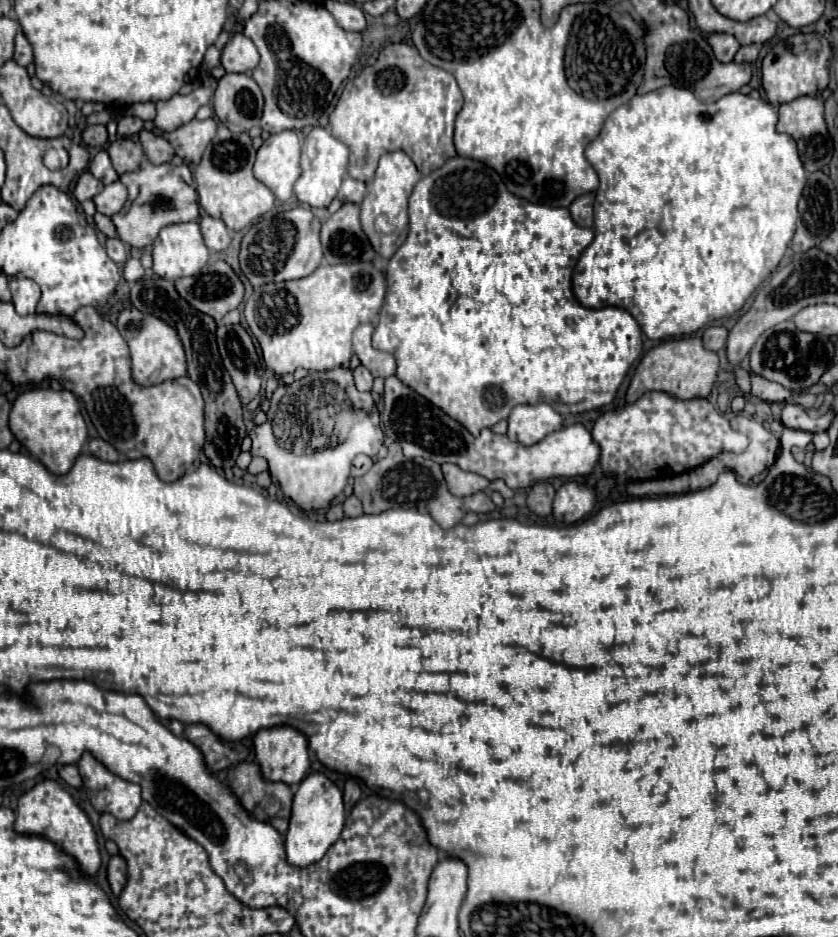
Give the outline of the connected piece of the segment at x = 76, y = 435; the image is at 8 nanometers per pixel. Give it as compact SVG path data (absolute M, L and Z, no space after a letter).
M29 390L21 394L9 416L9 428L15 438L51 472L51 474L67 474L81 454L83 444L87 442L87 426L79 410L77 398L69 390Z

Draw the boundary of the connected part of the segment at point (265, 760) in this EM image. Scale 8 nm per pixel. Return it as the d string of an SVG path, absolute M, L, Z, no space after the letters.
M275 726L259 730L253 738L255 744L255 756L261 766L263 778L271 782L285 782L285 784L299 784L307 770L309 770L309 750L307 750L307 738L303 732L295 730L293 726Z

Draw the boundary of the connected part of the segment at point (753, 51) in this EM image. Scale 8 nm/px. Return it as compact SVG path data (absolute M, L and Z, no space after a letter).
M749 44L749 46L741 46L739 52L735 54L735 62L755 62L759 54L759 44Z

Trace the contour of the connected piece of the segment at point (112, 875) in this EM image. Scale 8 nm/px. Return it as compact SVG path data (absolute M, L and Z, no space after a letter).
M119 854L111 856L107 866L107 878L113 894L119 896L119 892L125 886L125 880L127 880L127 864L125 864L123 856L119 856Z

